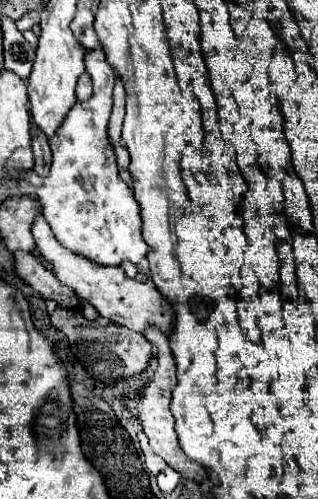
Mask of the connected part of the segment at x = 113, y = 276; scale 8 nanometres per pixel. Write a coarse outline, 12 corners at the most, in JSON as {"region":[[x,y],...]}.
{"region":[[36,216],[36,250],[60,284],[142,332],[172,328],[154,286],[64,248]]}

